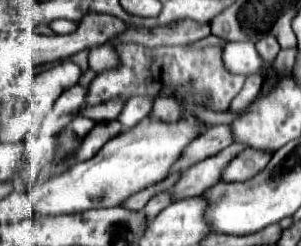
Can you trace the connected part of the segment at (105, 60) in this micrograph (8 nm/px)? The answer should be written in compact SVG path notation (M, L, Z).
M96 46L90 50L90 68L100 74L100 72L106 72L110 68L116 68L120 64L120 58L118 58L118 52L114 50L114 46Z

